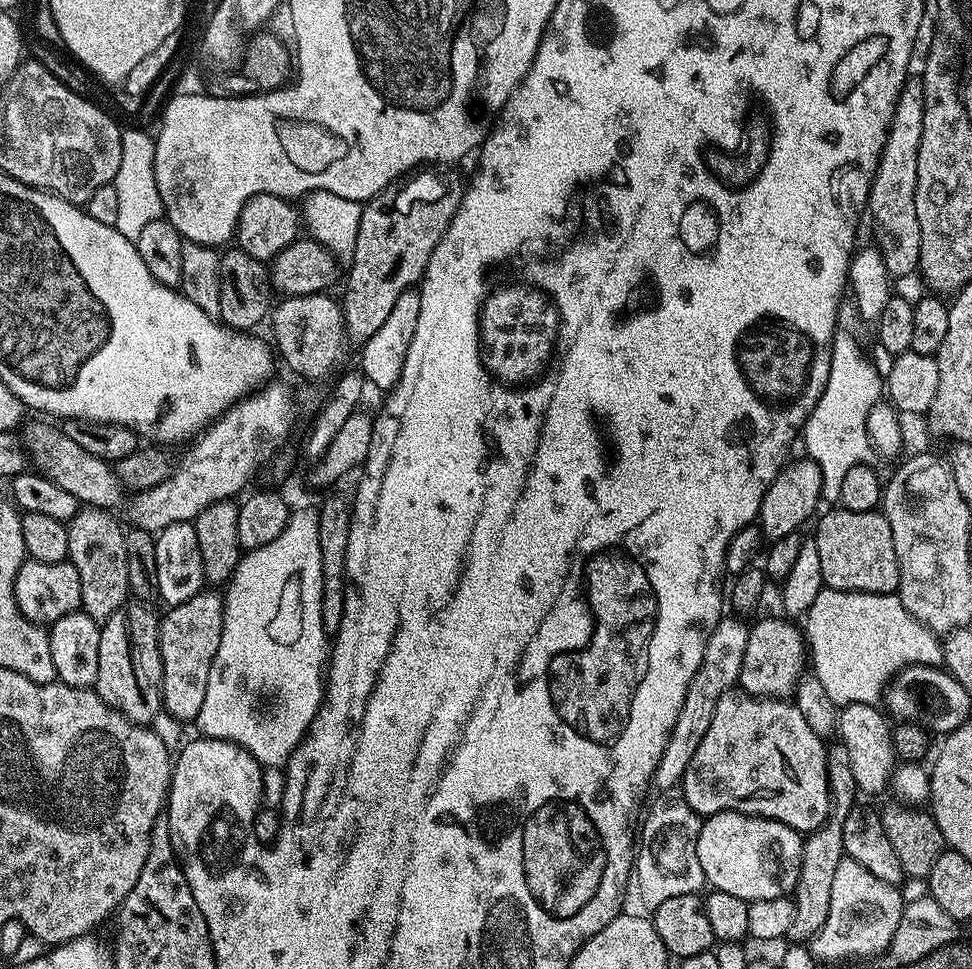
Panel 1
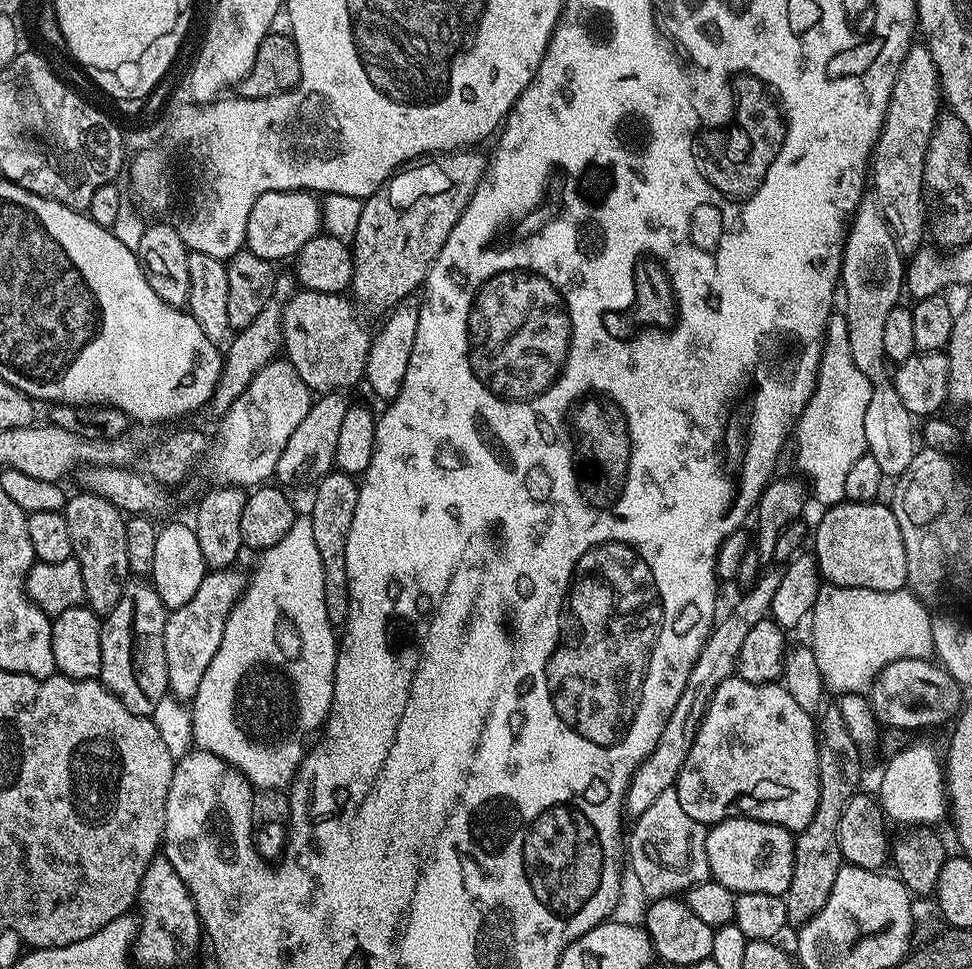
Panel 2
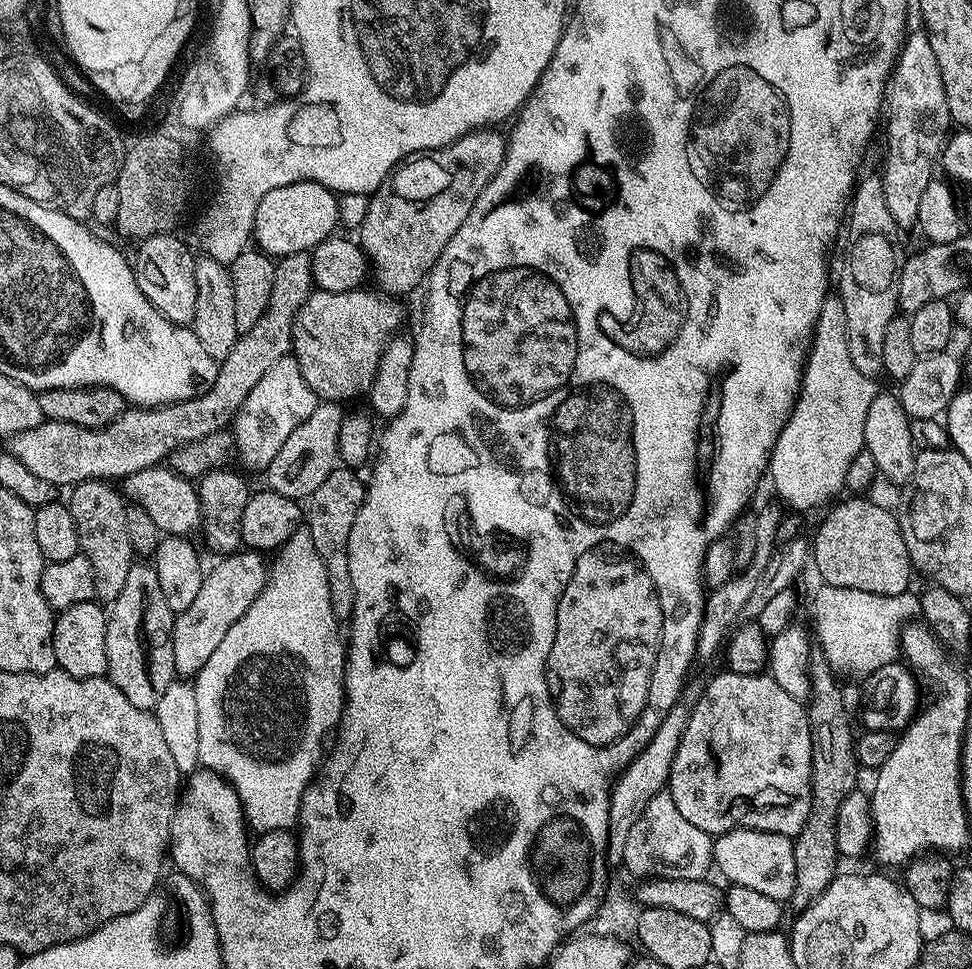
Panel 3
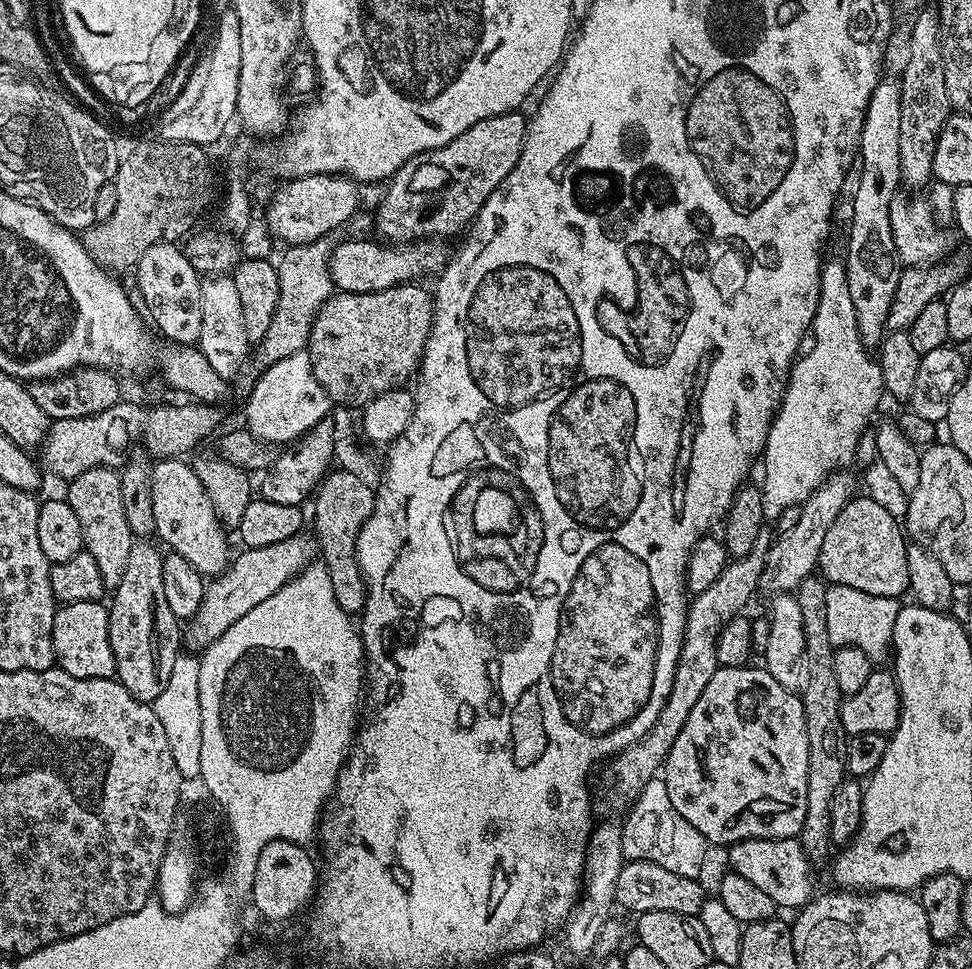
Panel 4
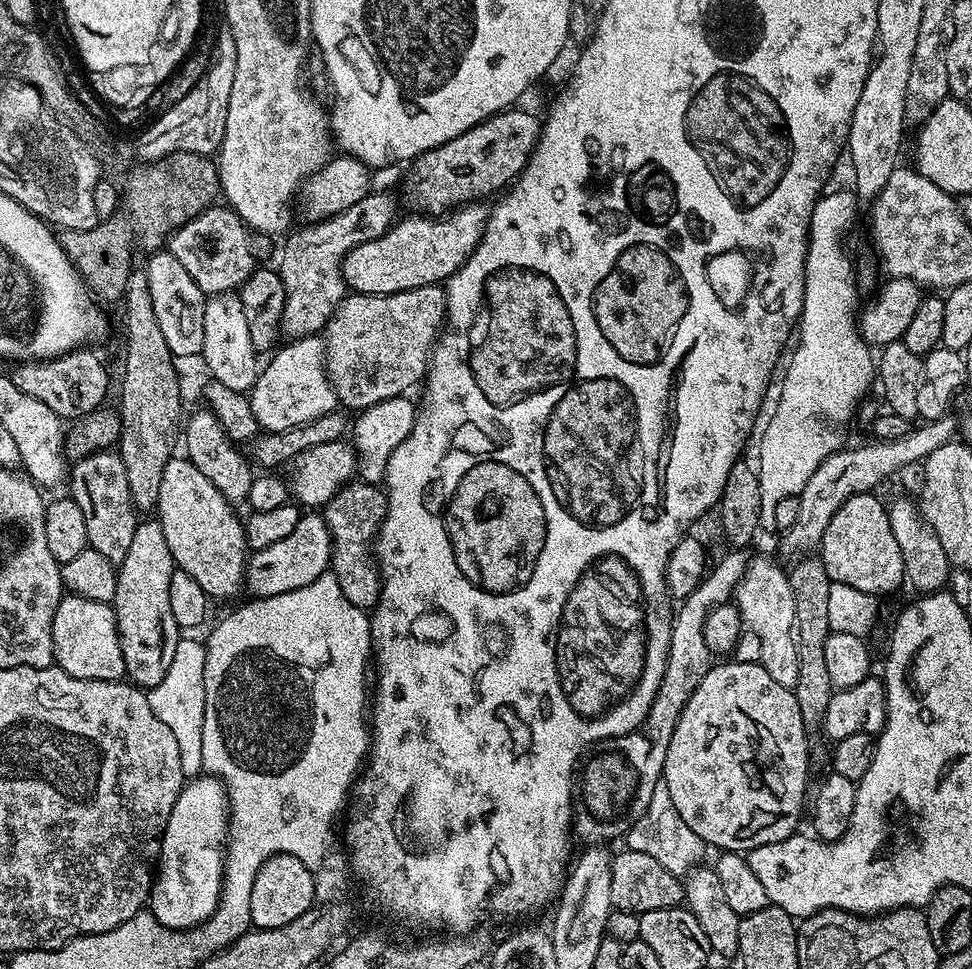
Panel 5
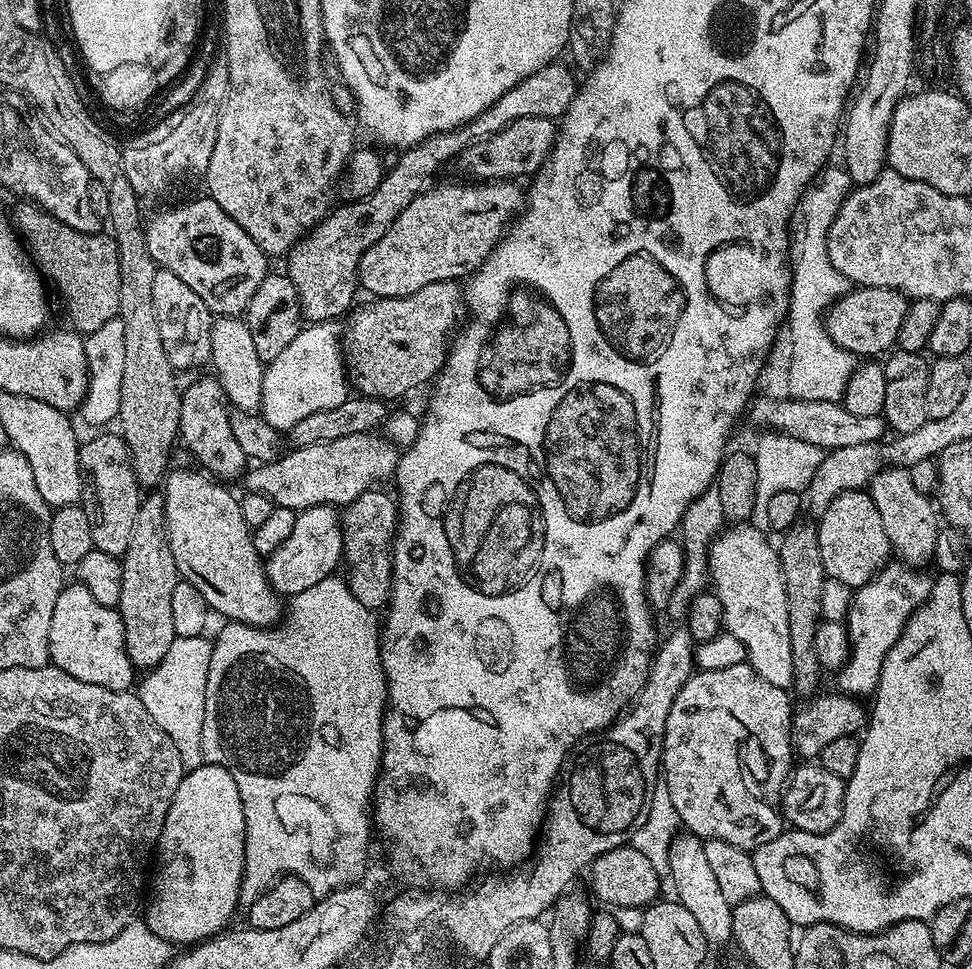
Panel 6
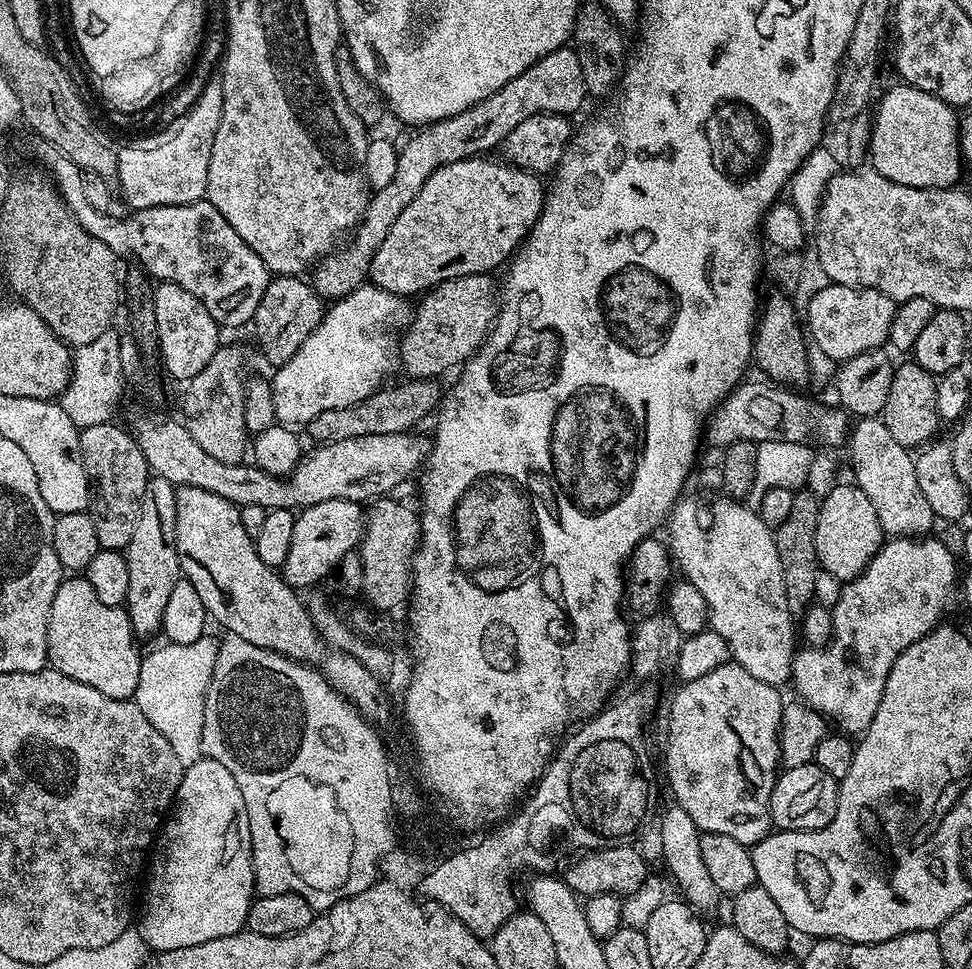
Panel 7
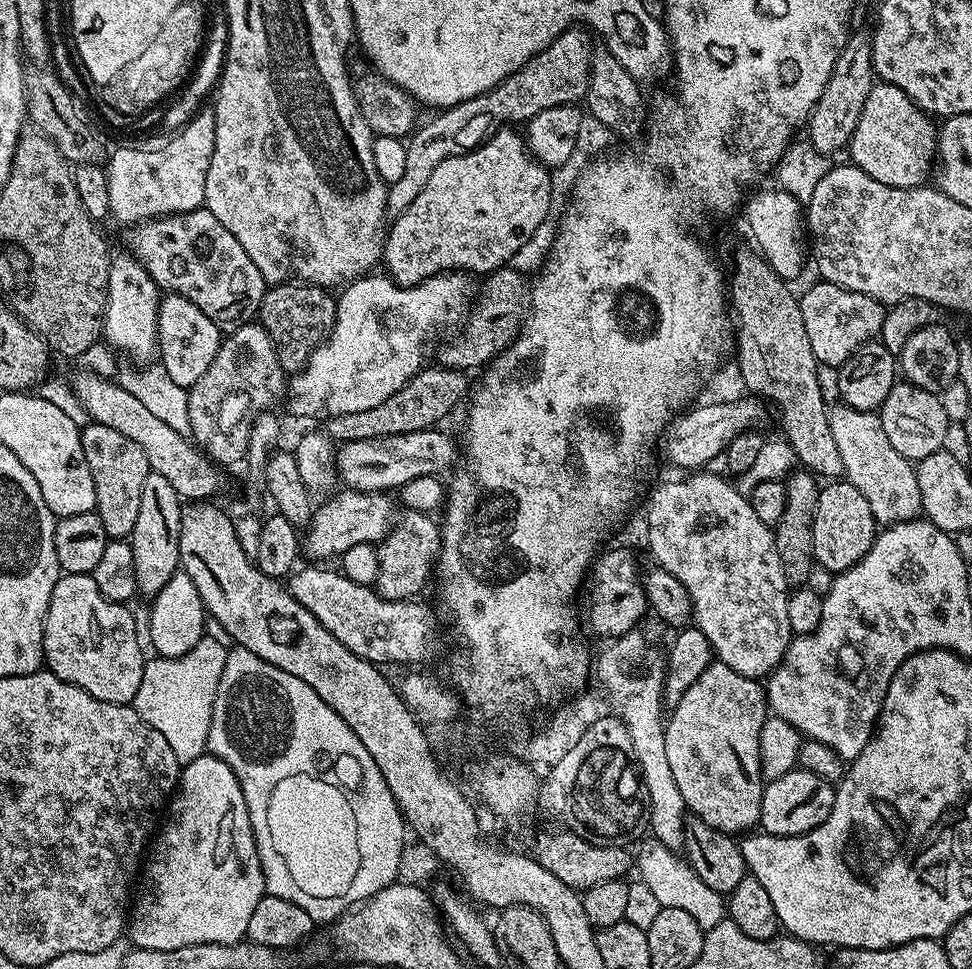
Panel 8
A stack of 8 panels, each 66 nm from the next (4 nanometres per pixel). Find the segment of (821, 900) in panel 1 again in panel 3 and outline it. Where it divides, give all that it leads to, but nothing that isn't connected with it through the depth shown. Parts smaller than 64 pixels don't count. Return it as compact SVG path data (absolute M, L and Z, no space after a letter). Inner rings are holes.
M814 650L808 656L808 673L812 679L812 685L810 686L810 694L807 698L806 711L808 713L808 725L810 726L810 742L812 743L812 793L810 794L810 814L806 814L806 826L802 826L802 830L793 839L792 845L794 846L794 866L796 867L796 885L792 891L792 898L790 901L791 907L796 907L796 910L803 910L811 906L811 904L816 903L816 900L822 893L826 890L826 886L830 886L830 882L835 876L838 875L838 867L836 868L836 863L842 860L840 851L838 850L838 842L836 841L836 834L838 828L838 806L842 806L843 799L846 798L846 794L857 791L858 784L856 784L856 775L862 772L859 762L856 760L856 737L857 733L852 732L852 720L850 717L850 709L842 704L842 694L840 689L842 687L841 681L836 681L838 679L837 673L830 666L830 662L824 653L819 650Z

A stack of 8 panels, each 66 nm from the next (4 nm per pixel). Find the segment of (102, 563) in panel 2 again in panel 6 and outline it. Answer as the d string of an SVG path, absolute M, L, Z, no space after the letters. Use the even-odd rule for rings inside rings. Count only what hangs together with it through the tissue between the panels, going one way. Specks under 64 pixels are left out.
M110 430L101 431L101 436L92 436L88 441L83 441L83 443L80 444L80 453L78 454L78 462L80 463L80 479L82 481L80 486L80 495L82 497L82 507L86 514L86 518L90 518L90 538L92 539L93 548L102 550L106 554L114 554L115 556L123 557L126 546L130 546L130 533L134 530L134 518L138 518L138 506L142 499L142 489L138 482L138 478L134 474L132 459L128 453L128 447L126 446L123 436L117 434L115 431L112 431L113 433L106 431Z

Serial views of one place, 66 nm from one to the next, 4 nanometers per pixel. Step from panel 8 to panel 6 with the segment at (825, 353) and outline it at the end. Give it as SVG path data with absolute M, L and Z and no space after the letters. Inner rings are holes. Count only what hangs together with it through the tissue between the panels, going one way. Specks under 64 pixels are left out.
M856 286L827 309L824 329L842 350L850 350L857 358L880 358L897 347L898 330L902 330L902 318L908 305L905 295L896 289Z

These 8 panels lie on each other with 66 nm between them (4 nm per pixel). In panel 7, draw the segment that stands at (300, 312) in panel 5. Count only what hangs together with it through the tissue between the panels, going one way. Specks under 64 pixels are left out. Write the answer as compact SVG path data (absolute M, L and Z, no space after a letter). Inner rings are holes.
M565 46L546 54L538 63L531 64L526 71L518 74L518 78L510 78L502 90L490 94L490 98L482 98L482 102L462 110L462 114L423 125L417 131L420 133L410 137L404 148L402 144L399 149L398 170L394 172L391 182L371 193L364 217L354 229L353 240L345 248L337 247L316 261L310 272L312 289L328 302L338 301L358 290L369 279L374 254L382 246L386 234L390 234L398 214L402 214L402 210L406 210L406 206L418 198L422 186L426 186L426 178L430 178L434 170L450 162L479 157L487 153L484 152L487 148L499 149L514 126L526 122L526 118L534 118L534 114L539 112L571 117L572 112L583 106L587 96L588 88L582 78L582 62L578 62L575 47Z

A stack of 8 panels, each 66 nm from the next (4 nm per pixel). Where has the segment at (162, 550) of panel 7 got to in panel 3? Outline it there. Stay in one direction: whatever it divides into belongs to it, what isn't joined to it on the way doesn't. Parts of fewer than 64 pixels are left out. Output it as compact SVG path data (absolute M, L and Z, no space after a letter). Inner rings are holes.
M132 563L122 594L111 601L106 615L107 679L126 694L133 706L154 710L162 694L166 694L166 686L172 684L176 667L172 645L174 614L170 606L166 606L166 598L162 598L162 585L151 563Z

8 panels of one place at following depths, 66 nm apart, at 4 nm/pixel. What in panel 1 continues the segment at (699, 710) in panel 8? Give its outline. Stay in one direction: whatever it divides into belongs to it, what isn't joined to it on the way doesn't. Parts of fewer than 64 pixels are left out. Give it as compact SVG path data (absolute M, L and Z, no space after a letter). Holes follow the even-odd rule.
M733 690L718 698L714 718L682 781L686 802L707 818L719 812L744 812L782 822L807 834L826 822L832 808L828 789L828 749L806 723L795 703Z

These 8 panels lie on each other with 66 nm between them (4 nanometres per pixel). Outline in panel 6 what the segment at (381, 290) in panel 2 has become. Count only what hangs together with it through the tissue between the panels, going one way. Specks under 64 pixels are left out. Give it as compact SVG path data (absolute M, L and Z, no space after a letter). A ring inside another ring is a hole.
M518 118L518 122L510 122L506 130L498 130L498 134L490 134L481 140L475 140L466 150L456 157L455 167L460 167L461 177L472 182L495 182L498 180L515 181L516 176L531 178L540 171L558 135L558 124L550 118Z

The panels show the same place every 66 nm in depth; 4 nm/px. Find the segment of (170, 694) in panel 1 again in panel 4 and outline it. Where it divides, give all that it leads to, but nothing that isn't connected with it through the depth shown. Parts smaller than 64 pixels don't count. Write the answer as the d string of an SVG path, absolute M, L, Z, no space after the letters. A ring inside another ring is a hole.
M304 530L296 536L286 538L286 542L274 542L274 546L244 548L237 556L235 553L228 569L205 583L202 604L183 629L183 647L188 650L208 648L222 634L226 634L226 630L230 630L230 626L234 626L234 622L238 622L242 614L250 614L250 610L254 610L258 602L266 602L270 594L280 590L288 580L294 579L307 564L313 563L317 556L318 545Z

